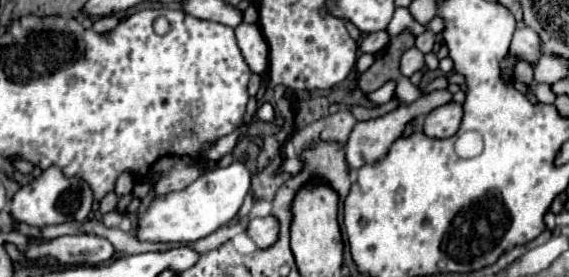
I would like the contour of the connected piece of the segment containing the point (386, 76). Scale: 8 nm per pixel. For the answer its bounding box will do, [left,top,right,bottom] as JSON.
[360,33,414,93]

